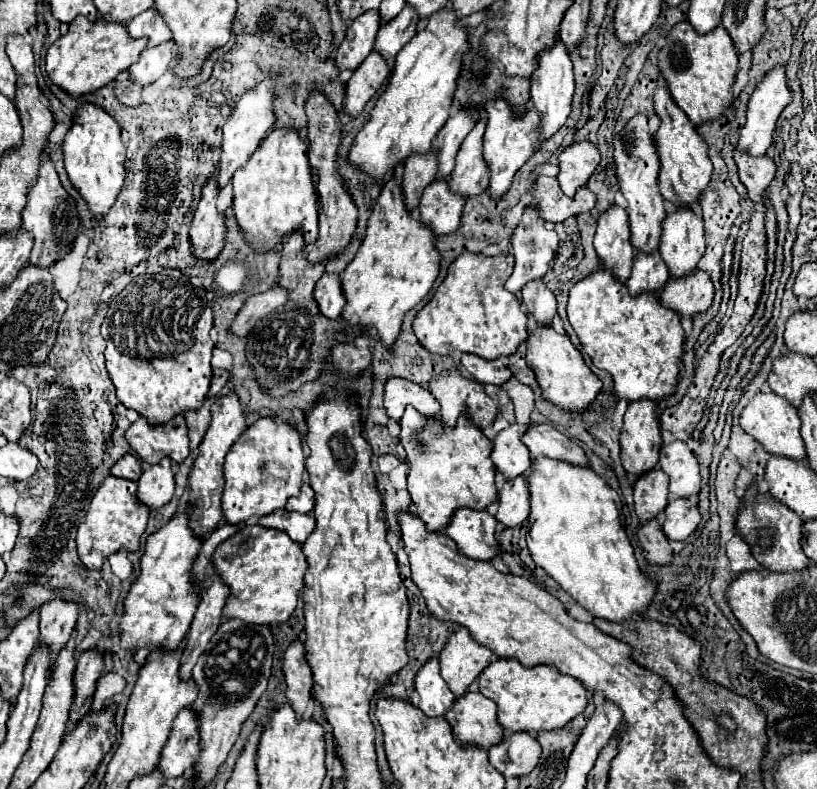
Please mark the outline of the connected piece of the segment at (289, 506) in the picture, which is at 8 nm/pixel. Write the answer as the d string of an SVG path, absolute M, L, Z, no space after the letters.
M304 484L300 488L300 494L294 496L294 498L288 498L286 506L284 506L288 512L302 512L302 514L310 514L312 508L314 508L314 492L310 490L308 484Z

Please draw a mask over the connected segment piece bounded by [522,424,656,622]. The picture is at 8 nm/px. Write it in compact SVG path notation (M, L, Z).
M528 424L526 434L522 436L522 442L528 446L532 458L538 456L530 466L530 472L524 474L528 482L528 490L530 490L528 550L532 560L540 568L544 568L582 608L592 612L596 618L604 618L610 622L638 618L640 612L646 610L648 604L652 602L656 584L648 580L636 564L634 548L624 532L624 526L620 522L620 512L614 502L616 492L596 472L592 472L586 466L588 460L584 450L576 442L572 442L568 436L558 432L554 426Z

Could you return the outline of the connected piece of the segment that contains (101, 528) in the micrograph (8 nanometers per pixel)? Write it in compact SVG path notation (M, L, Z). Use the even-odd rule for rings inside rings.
M124 454L112 468L110 474L98 492L92 498L92 504L86 512L86 520L78 526L76 534L76 546L78 556L86 568L100 568L100 564L118 550L136 552L140 548L140 536L146 530L148 520L148 508L138 502L136 496L136 480L140 478L140 460L132 454ZM116 476L116 478L114 478ZM124 478L124 480L122 480ZM132 480L132 482L130 482Z

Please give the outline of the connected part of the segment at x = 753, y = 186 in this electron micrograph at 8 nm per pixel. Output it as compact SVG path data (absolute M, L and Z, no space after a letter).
M734 150L734 160L738 166L740 182L748 188L752 202L762 204L764 202L764 190L768 188L768 184L774 178L776 164L766 154L764 154L764 158L754 158L750 154L742 154L740 150Z

